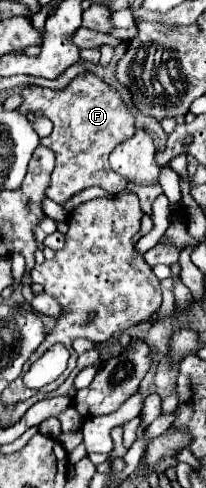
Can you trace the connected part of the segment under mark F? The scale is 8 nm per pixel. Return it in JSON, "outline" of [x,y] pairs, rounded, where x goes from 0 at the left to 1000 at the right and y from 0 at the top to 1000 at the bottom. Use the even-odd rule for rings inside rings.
{"outline":[[[456,150],[379,154],[330,170],[311,182],[223,182],[184,174],[126,174],[107,182],[117,211],[97,232],[136,236],[175,223],[214,227],[214,236],[262,252],[262,268],[204,285],[204,297],[262,309],[272,342],[262,342],[248,371],[223,389],[223,404],[272,416],[320,416],[369,395],[427,383],[495,383],[534,395],[583,395],[612,387],[612,367],[573,363],[553,346],[534,346],[524,318],[573,301],[592,289],[650,277],[650,236],[602,215],[583,191],[515,174]]]}

